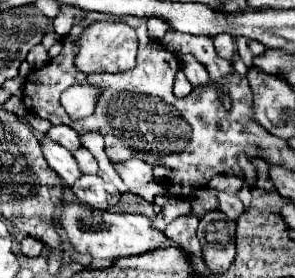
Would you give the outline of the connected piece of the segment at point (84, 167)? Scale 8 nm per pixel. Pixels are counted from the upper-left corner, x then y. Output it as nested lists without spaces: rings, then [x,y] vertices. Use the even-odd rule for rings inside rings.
[[[79,149],[73,157],[77,159],[81,173],[85,173],[85,175],[97,175],[97,161],[95,161],[95,157],[87,149]]]

